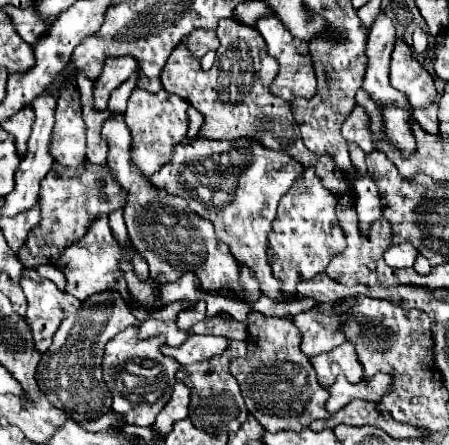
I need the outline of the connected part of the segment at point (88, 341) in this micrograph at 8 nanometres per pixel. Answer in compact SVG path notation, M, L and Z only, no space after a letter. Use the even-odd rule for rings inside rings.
M114 292L94 294L86 302L82 302L78 314L70 314L66 322L54 334L54 342L48 352L44 352L42 362L38 366L38 386L46 394L46 398L70 414L74 420L92 420L112 410L112 394L102 378L102 354L108 340L112 340L120 330L132 326L134 314L130 314L130 306L122 302Z

